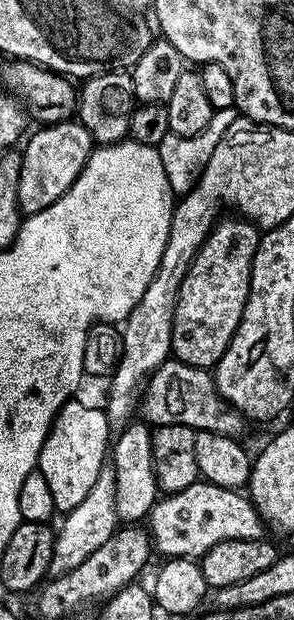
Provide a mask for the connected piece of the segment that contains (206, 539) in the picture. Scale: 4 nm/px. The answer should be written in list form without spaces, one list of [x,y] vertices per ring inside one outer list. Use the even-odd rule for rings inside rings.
[[[194,482],[185,492],[160,497],[149,515],[149,533],[154,549],[163,553],[164,559],[202,559],[213,544],[221,540],[262,538],[265,534],[263,517],[257,512],[246,493],[226,490],[212,482]]]

